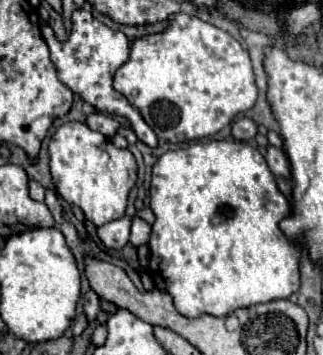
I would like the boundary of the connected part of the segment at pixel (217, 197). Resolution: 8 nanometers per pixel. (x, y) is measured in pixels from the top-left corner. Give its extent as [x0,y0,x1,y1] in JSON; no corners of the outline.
[148,139,302,317]

